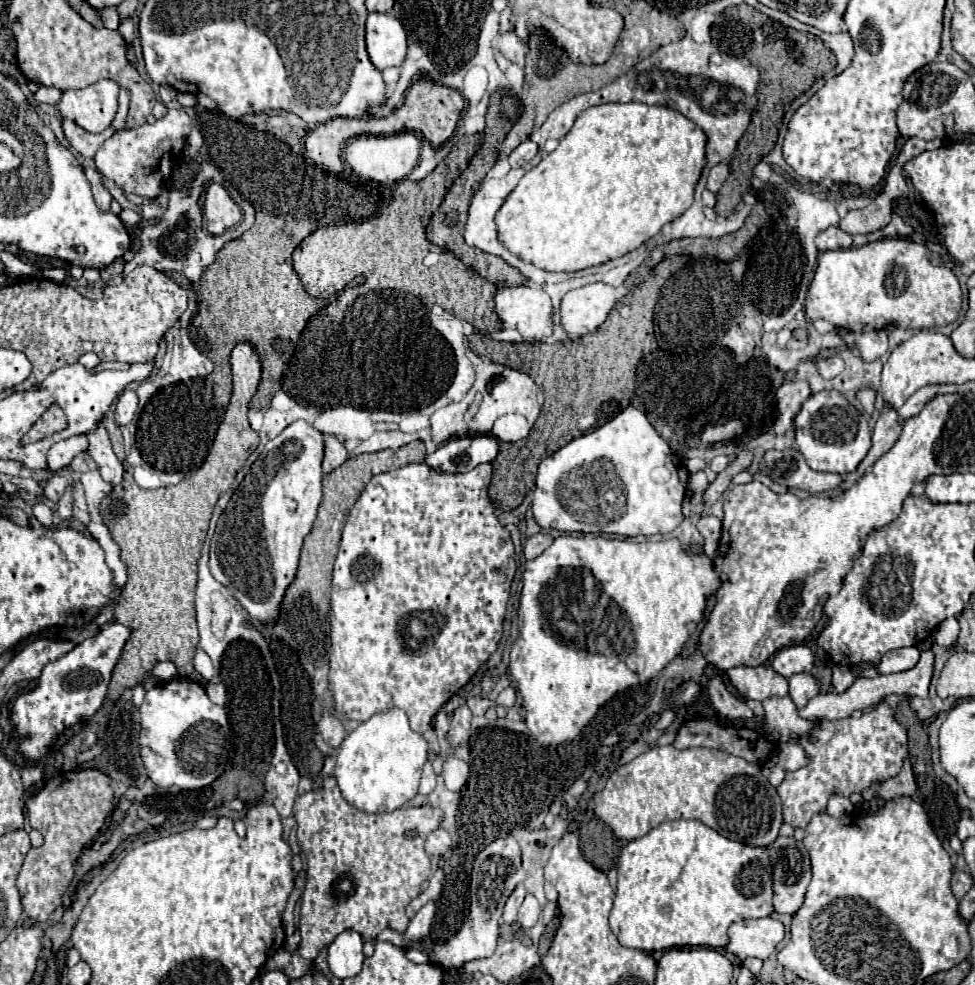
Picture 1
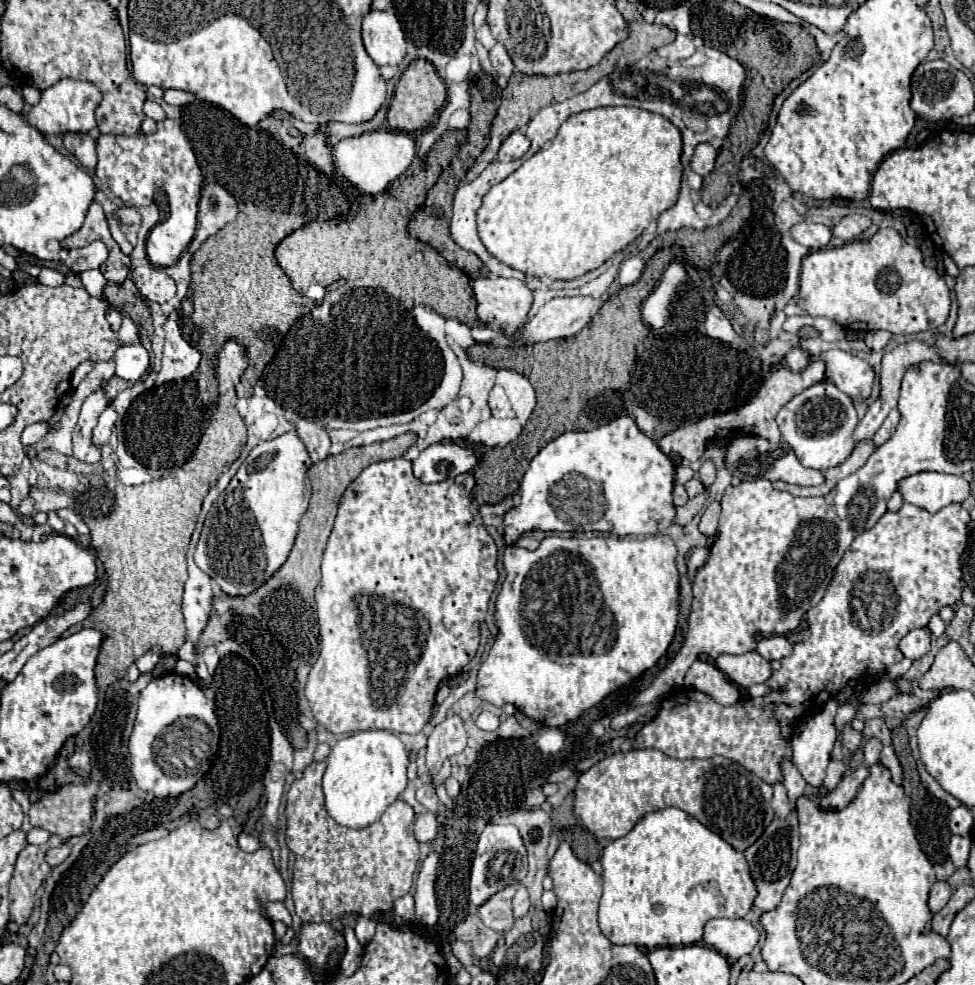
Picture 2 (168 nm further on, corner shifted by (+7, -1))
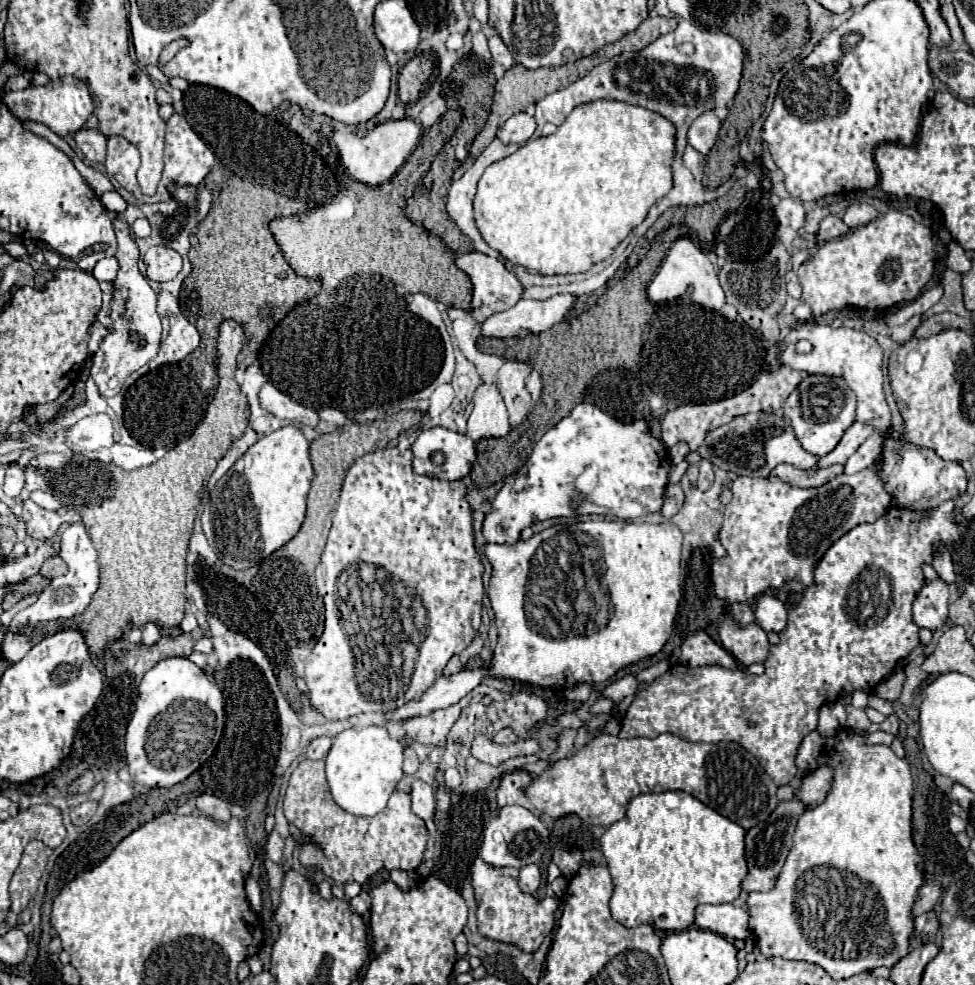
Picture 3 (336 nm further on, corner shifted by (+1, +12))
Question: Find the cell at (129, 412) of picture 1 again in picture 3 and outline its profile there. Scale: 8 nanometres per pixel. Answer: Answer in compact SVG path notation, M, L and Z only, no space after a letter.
M94 414L78 420L72 430L64 432L66 444L80 452L96 452L96 457L91 461L110 463L110 447L114 444L114 428L108 414Z

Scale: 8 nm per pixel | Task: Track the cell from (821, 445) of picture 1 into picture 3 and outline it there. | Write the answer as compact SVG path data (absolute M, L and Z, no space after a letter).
M820 374L808 376L788 396L784 404L784 418L790 420L790 426L794 428L794 434L800 440L802 448L822 458L836 448L842 434L856 420L856 394L848 388L846 380L840 376L838 378Z

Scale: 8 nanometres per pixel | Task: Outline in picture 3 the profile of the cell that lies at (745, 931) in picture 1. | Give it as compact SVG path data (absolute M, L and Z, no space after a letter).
M702 904L696 908L694 924L702 930L718 932L728 940L746 940L750 936L748 912L734 904Z

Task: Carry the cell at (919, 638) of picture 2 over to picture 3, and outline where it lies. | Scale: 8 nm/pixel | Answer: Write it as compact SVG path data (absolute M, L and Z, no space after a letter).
M940 578L926 582L918 592L912 618L918 628L928 628L930 632L936 632L944 626L948 620L948 586Z

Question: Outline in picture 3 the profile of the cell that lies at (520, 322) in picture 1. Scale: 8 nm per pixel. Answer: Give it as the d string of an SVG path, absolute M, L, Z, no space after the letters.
M468 252L468 254L460 254L456 258L456 266L460 270L464 270L472 280L474 292L472 292L470 316L476 318L478 322L484 322L488 316L492 316L496 312L504 312L504 310L512 308L512 304L516 304L524 294L524 286L520 284L518 276L514 272L510 272L504 266L504 262L498 258L490 258L490 256L480 254L480 252Z

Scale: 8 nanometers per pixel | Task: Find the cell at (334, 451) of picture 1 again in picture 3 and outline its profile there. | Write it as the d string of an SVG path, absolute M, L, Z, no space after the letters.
M264 384L260 390L260 404L272 412L278 418L286 418L290 422L302 424L302 426L310 426L316 428L318 426L318 414L312 408L306 408L298 402L294 402L290 396L282 394L276 386L272 384Z

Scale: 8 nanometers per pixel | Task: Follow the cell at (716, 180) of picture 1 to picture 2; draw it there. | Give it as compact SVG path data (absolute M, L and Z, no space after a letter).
M698 143L696 149L694 149L690 167L692 167L698 175L706 177L706 175L714 169L714 161L716 161L716 149L714 149L710 143Z

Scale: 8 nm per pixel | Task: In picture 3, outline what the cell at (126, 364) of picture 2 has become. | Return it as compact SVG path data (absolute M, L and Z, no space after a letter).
M102 258L102 260L96 264L96 268L94 268L92 274L94 274L96 280L104 280L104 282L114 284L116 272L118 272L118 262L116 262L116 258Z

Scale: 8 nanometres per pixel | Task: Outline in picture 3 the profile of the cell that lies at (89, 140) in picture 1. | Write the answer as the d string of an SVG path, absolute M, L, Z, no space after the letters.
M80 128L74 134L76 146L82 150L82 154L90 160L90 162L104 162L106 158L106 136L98 130L90 130L90 128Z

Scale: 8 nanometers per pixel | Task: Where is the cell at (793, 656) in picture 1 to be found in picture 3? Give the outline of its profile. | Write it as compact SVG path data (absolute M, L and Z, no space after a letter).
M764 594L758 598L756 602L756 622L760 624L760 628L764 628L764 632L784 632L786 628L786 608L784 604L772 596L772 594Z

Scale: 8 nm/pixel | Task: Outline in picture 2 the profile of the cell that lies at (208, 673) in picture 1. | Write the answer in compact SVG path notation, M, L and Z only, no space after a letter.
M184 641L184 645L178 649L178 659L186 659L186 661L190 661L190 663L198 663L198 657L194 655L194 643L192 641Z

